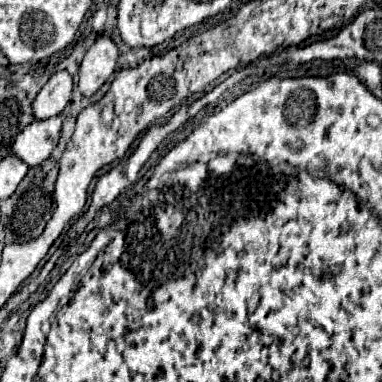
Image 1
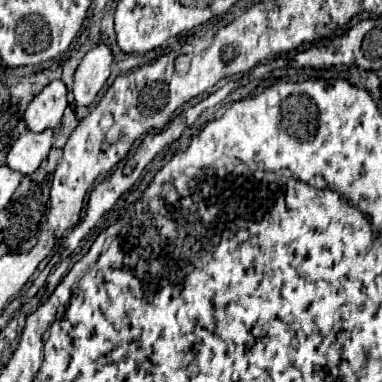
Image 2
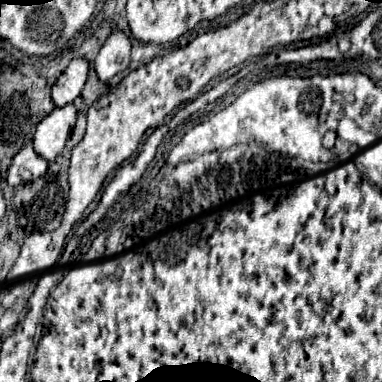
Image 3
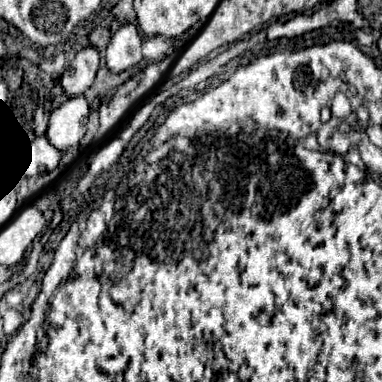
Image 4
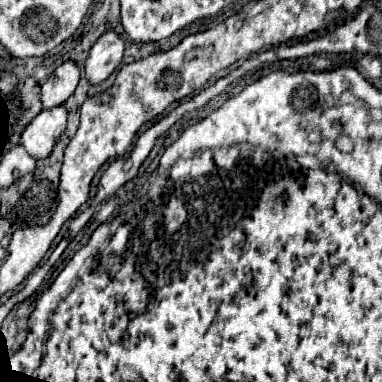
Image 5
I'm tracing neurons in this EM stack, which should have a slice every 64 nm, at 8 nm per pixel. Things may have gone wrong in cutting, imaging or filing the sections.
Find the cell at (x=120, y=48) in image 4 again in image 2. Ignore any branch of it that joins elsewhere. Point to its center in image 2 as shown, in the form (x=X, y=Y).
(x=90, y=78)

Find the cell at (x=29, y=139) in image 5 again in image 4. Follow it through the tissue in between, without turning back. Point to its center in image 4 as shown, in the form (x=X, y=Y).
(x=68, y=126)

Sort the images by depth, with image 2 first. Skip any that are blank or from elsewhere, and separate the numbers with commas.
2, 1, 5, 3, 4

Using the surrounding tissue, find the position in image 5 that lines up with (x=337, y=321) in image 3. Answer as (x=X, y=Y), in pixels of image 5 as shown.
(x=341, y=332)

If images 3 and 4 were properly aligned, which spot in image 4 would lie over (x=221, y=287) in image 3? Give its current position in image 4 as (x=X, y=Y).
(x=220, y=294)

